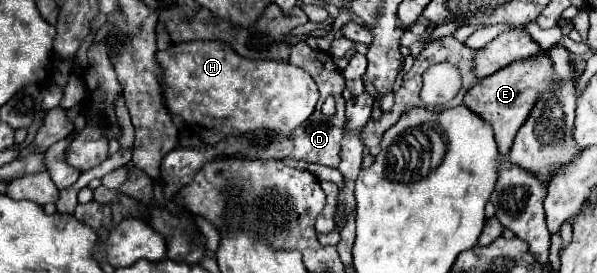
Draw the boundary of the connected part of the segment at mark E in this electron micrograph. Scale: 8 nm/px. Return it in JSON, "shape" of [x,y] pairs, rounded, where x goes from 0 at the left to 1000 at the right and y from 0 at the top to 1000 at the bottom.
{"shape":[[[905,187],[894,209],[884,216],[868,216],[854,238],[848,238],[844,253],[804,289],[777,355],[777,385],[784,385],[794,414],[801,414],[804,429],[817,436],[817,451],[827,465],[831,487],[831,516],[838,524],[838,560],[851,568],[861,502],[868,487],[868,473],[881,451],[881,436],[888,429],[898,370],[911,348],[911,333],[931,326],[935,311],[941,311],[931,275],[928,275],[928,238],[925,216],[918,201],[918,187]]]}

